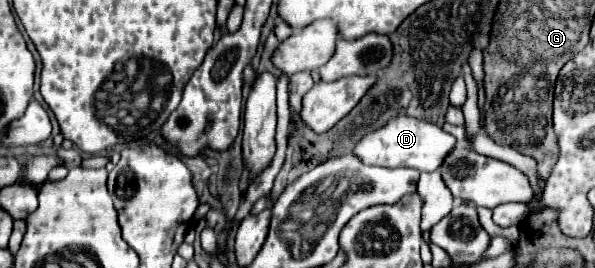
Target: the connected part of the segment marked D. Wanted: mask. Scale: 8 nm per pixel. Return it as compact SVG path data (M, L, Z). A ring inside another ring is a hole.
M396 116L388 126L376 130L376 134L368 134L356 144L354 154L370 162L372 166L384 168L414 168L418 172L434 172L444 164L444 158L456 148L456 138L444 132L440 126L430 124L426 120L418 120L412 116Z

